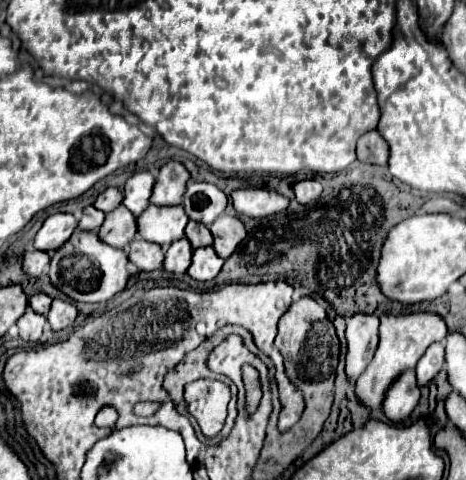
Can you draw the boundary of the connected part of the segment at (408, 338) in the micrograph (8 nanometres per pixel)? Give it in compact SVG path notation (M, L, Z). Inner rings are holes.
M409 313L409 315L383 315L379 327L379 347L367 371L355 383L355 397L367 409L381 409L385 393L395 383L395 379L407 371L415 369L421 355L431 343L445 341L447 327L441 315L437 313Z

